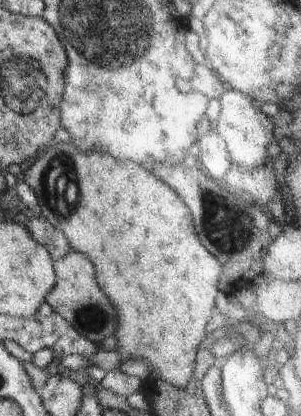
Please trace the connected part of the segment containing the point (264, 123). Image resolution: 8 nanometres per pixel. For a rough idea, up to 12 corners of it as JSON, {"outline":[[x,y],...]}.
{"outline":[[229,86],[214,128],[231,162],[267,164],[273,120],[261,104]]}

